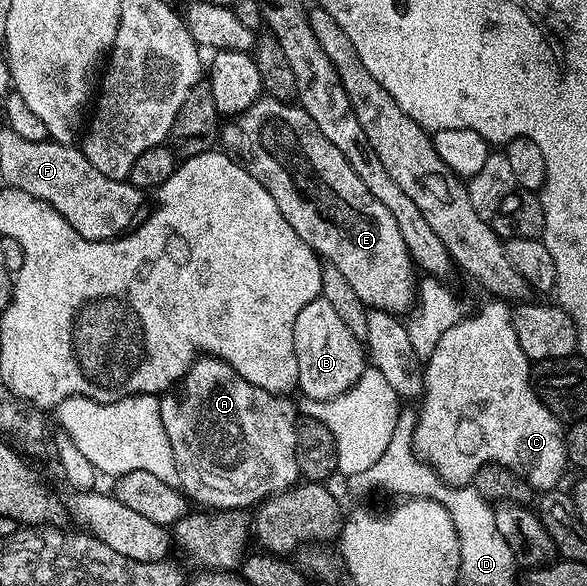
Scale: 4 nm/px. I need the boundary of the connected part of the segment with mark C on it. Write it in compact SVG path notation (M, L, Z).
M496 297L488 300L474 315L466 314L447 329L435 351L423 367L424 394L417 424L411 427L413 450L430 467L434 467L444 483L453 487L472 484L475 473L483 465L498 463L533 486L538 492L552 491L565 475L565 427L539 401L531 382L531 361L519 349L515 337L513 307Z

